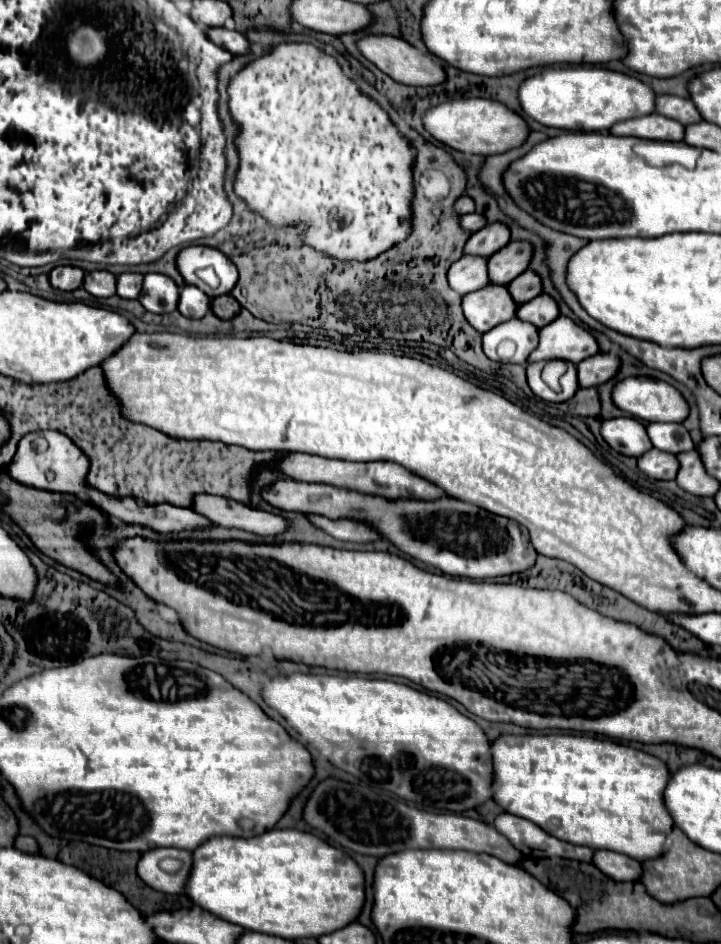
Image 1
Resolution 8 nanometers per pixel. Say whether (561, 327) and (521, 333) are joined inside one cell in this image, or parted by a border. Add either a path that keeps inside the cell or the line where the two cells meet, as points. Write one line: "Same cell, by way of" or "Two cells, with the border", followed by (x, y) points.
Two cells, with the border (526, 364), (525, 361), (528, 359), (529, 353), (532, 353), (532, 350), (537, 346), (537, 333), (539, 332), (539, 329)

